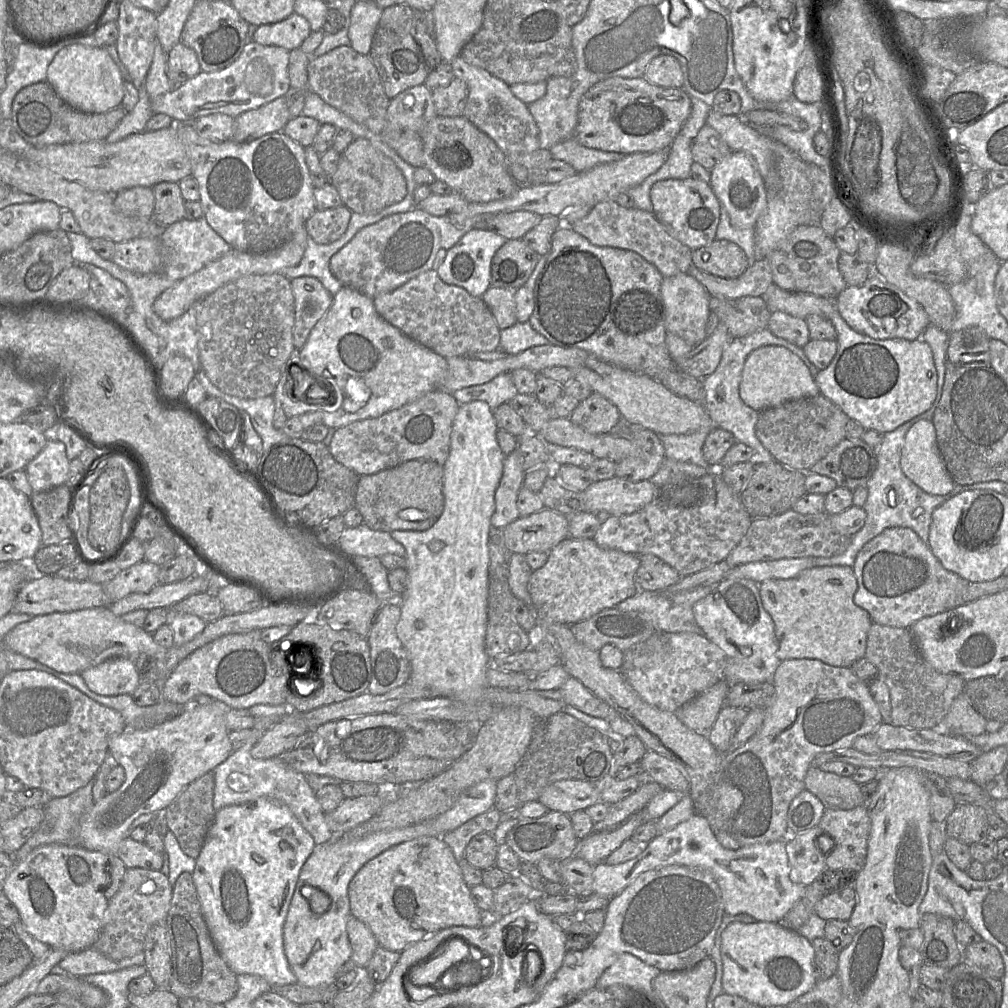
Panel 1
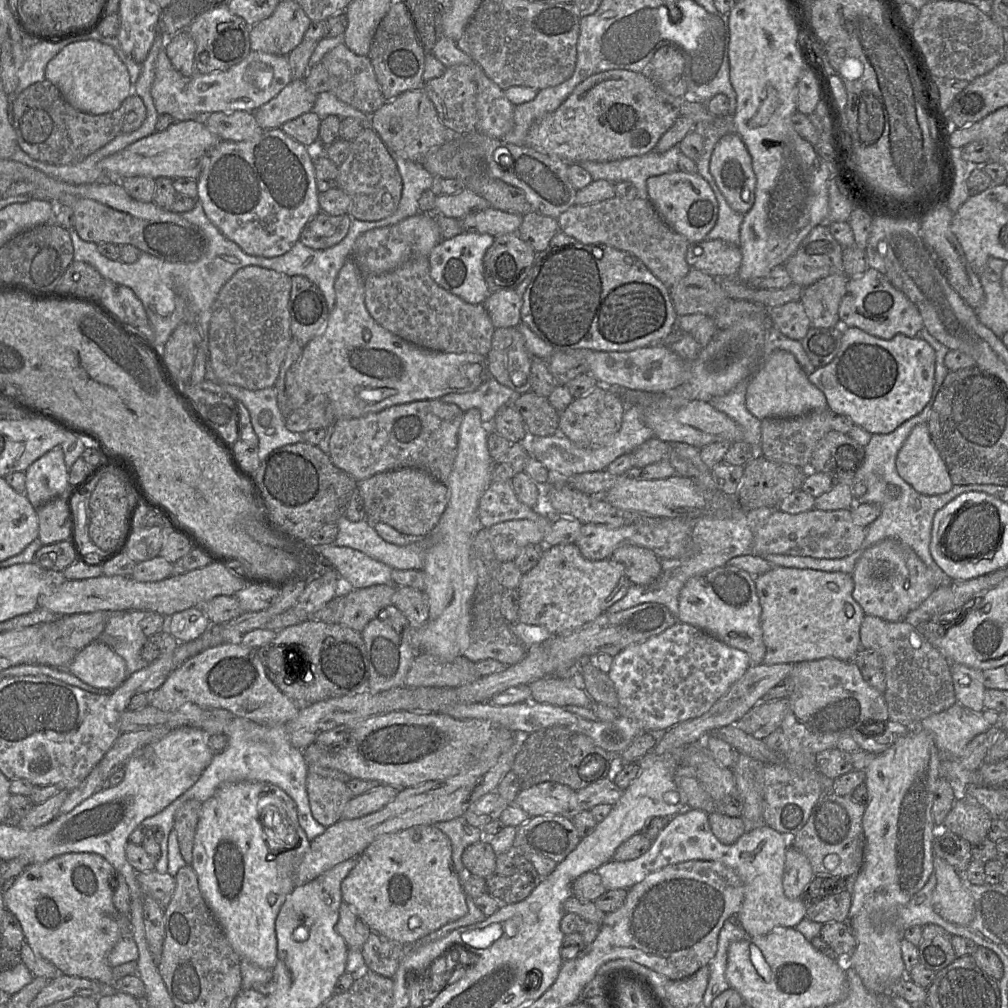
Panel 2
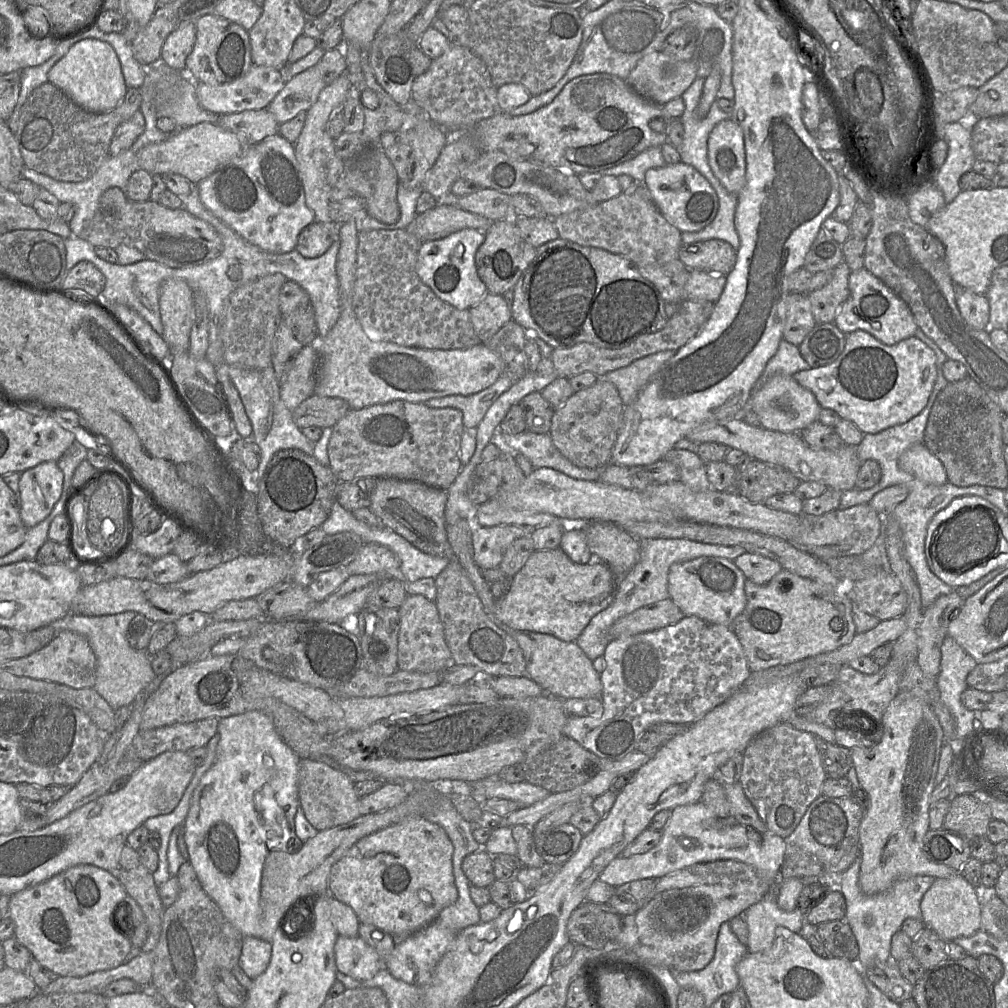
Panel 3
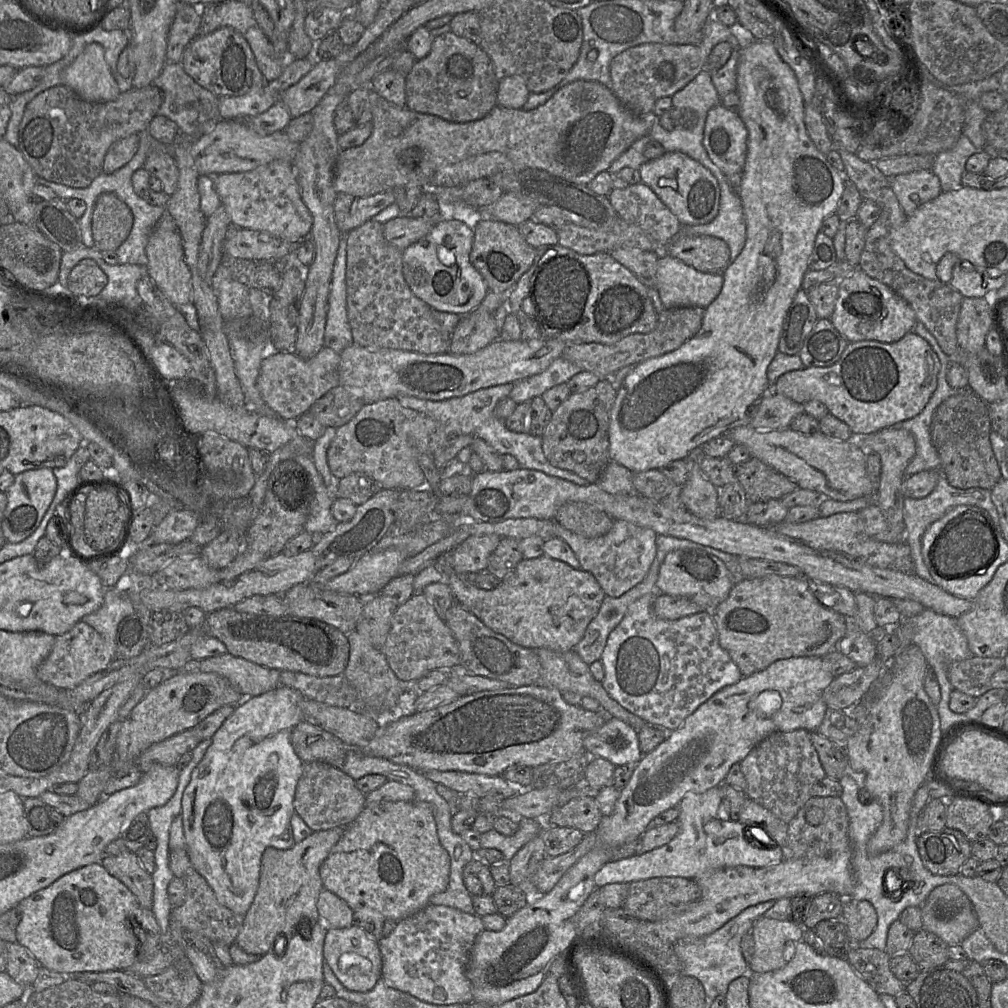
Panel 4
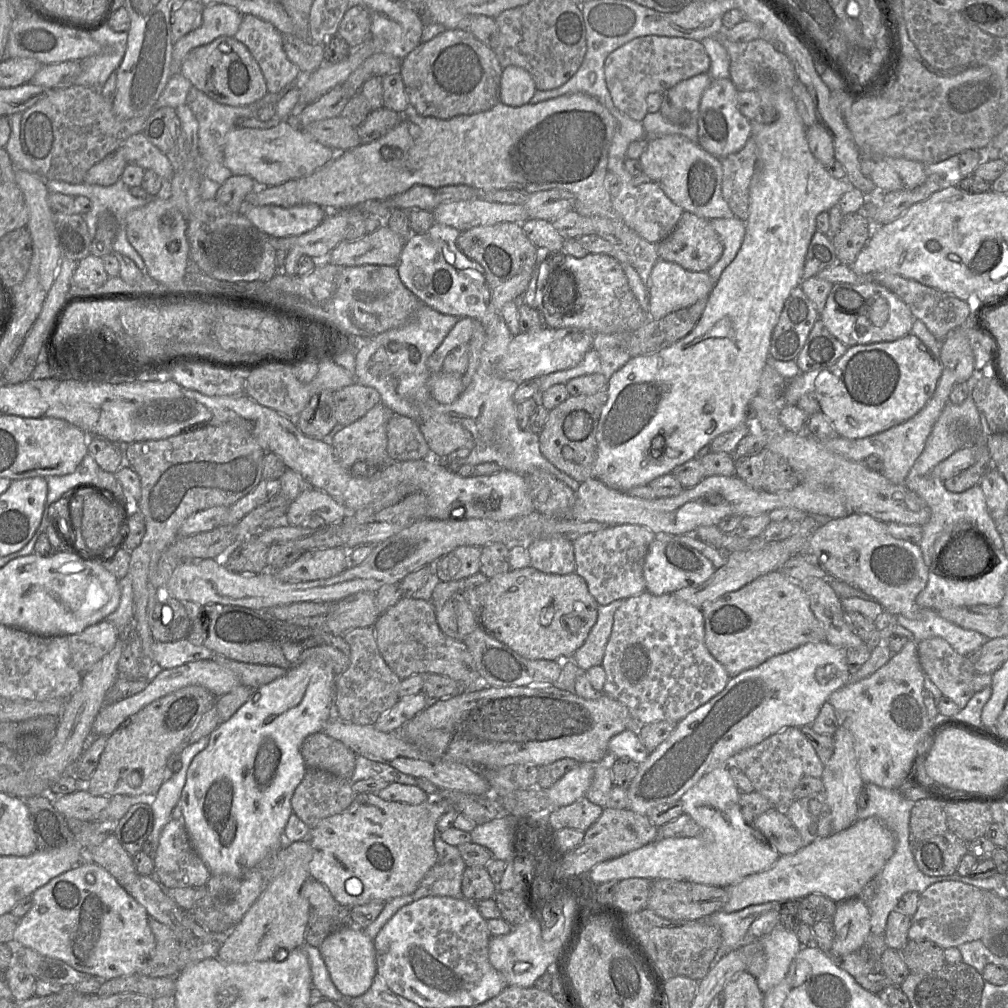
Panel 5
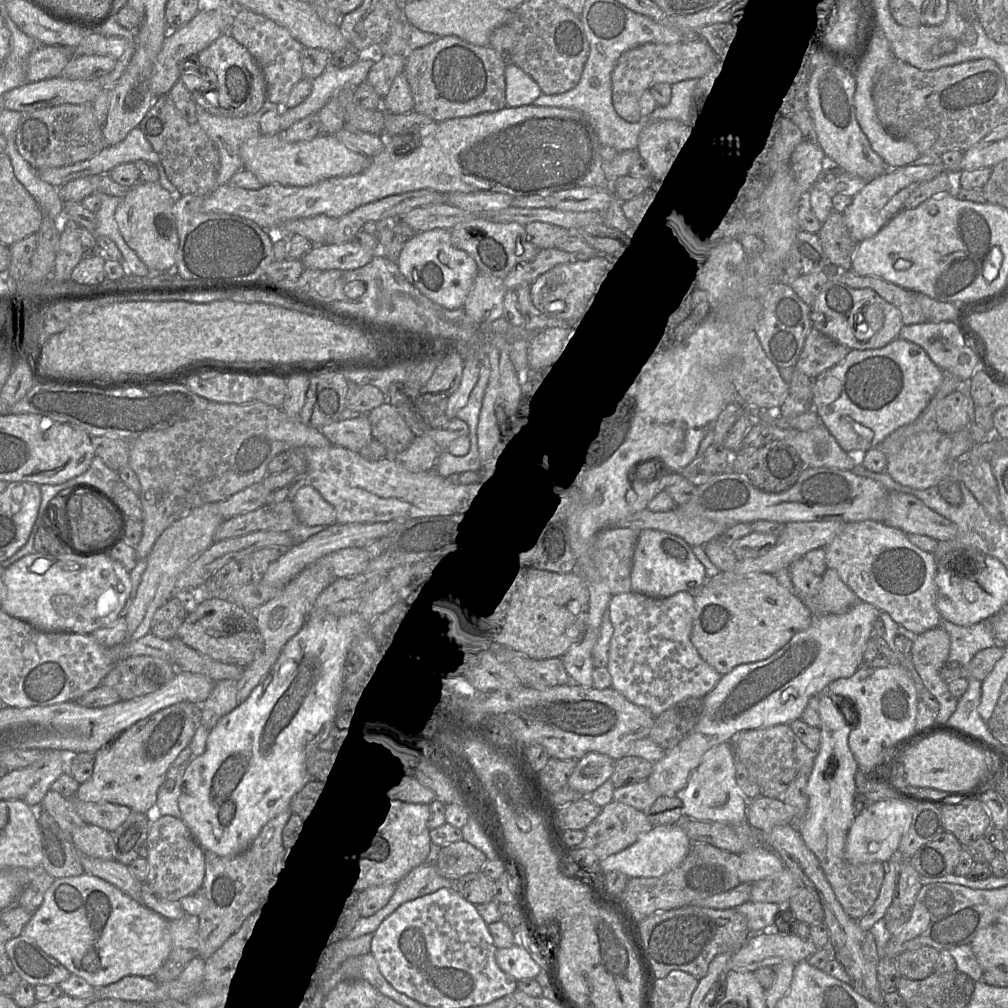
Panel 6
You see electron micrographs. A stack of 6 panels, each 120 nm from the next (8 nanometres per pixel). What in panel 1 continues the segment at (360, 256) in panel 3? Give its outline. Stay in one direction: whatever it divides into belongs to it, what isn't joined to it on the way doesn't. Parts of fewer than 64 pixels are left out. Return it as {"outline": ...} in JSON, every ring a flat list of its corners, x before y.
{"outline":[[435,269,420,273,391,292,377,295,373,304,384,320,446,359,499,350,500,329,482,298,444,283]]}

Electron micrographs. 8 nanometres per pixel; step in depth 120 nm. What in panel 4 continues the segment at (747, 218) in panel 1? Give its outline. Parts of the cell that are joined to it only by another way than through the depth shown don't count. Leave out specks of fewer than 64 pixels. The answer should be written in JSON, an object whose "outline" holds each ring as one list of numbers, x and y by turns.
{"outline":[[721,103,712,107,705,120,703,145,725,176,743,172,747,152,747,128,737,112]]}

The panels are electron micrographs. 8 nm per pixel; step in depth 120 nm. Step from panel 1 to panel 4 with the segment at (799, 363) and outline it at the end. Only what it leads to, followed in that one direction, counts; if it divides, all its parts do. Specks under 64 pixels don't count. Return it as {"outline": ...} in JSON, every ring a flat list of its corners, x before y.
{"outline":[[769,391,758,402,759,410,753,417,757,430,789,428,791,422,804,413,804,406,790,398]]}

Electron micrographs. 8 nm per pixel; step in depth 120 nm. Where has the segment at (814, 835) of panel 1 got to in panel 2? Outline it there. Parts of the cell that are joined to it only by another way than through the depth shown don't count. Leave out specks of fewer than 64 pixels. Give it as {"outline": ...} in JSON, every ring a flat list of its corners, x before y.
{"outline":[[789,846,784,864,783,890,790,899,801,898,807,885,814,877,808,858]]}

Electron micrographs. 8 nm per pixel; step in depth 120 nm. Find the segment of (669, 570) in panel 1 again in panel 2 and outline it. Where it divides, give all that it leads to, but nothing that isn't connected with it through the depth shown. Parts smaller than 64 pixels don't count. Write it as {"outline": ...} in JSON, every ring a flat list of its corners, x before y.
{"outline":[[622,544,613,551,610,558,623,564,627,577,637,585,649,585,661,574,660,558,641,546]]}

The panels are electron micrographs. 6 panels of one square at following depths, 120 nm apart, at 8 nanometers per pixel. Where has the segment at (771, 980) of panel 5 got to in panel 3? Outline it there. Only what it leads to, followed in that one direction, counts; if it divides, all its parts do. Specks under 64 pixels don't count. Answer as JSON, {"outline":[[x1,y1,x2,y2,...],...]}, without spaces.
{"outline":[[762,898,743,912,749,930,748,953,769,950,775,940,775,929,783,926,799,933,804,924,805,913,798,907,793,911,783,911,776,899]]}

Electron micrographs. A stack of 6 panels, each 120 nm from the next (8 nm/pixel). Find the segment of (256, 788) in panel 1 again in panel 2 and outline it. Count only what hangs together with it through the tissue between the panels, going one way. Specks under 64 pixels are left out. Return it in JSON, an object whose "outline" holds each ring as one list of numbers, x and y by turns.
{"outline":[[238,716,226,723,223,731,223,734,228,737,226,749,214,755,196,784,181,795,182,802,178,807,192,799,203,803,225,784,243,781,267,782,281,788,295,802,299,824,310,841,321,835,326,827,317,822,311,813,306,790,307,763,303,758,302,750,294,747,290,742,286,725,263,726]]}

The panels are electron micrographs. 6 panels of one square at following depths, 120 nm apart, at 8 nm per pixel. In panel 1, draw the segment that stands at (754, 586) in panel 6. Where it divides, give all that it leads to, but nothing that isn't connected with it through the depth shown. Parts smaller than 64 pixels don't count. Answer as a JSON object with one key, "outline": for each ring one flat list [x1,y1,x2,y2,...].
{"outline":[[812,567,793,578,769,579,758,584,762,605,774,623,778,642,776,656,780,661,809,658,831,666,850,667,865,656,867,635,873,622,868,612,854,603,858,585,852,567]]}

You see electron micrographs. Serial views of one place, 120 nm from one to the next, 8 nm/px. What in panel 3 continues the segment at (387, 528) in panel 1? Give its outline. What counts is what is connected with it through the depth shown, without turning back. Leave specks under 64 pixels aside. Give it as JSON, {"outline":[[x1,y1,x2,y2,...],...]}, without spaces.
{"outline":[[381,477,376,479,369,508,383,526,401,535,416,548,432,556,451,559,454,556,447,539,444,517,447,499,446,490,419,481]]}

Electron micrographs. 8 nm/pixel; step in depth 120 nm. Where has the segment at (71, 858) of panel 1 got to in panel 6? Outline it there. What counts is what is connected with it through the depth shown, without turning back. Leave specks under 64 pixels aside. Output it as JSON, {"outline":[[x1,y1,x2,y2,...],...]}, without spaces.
{"outline":[[83,873,55,879,46,890,43,901,21,931,46,954,69,972,86,980,95,989,110,985,126,976,151,977,167,960,172,938,168,920,99,877]]}

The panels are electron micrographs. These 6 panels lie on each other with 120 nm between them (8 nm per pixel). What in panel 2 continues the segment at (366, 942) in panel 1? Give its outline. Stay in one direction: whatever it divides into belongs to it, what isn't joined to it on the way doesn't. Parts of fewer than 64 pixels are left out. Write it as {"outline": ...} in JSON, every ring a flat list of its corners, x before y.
{"outline":[[342,902,339,908,339,920,336,930,342,936,349,949,359,950,362,949,372,932,354,909,345,902]]}

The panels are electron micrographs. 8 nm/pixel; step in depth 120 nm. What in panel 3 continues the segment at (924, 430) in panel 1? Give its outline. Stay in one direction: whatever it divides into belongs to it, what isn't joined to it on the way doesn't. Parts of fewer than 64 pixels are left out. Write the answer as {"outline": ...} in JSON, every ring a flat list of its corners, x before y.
{"outline":[[924,443,915,444,903,452,898,459,898,466,928,484,942,485,948,481,943,463]]}

